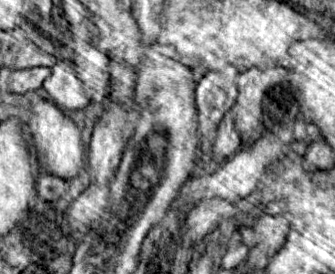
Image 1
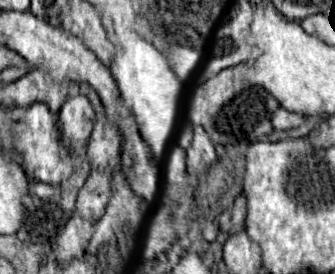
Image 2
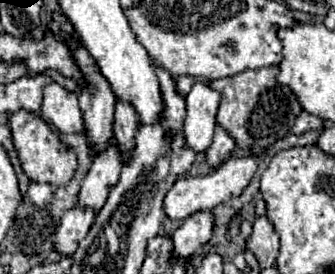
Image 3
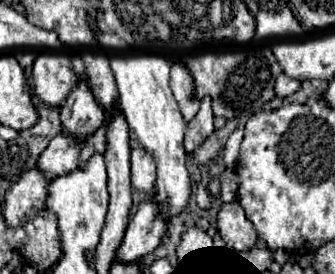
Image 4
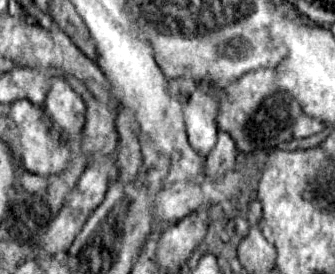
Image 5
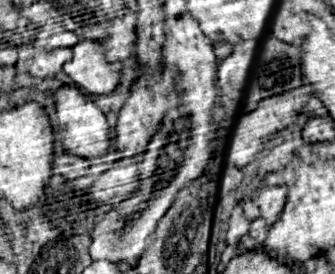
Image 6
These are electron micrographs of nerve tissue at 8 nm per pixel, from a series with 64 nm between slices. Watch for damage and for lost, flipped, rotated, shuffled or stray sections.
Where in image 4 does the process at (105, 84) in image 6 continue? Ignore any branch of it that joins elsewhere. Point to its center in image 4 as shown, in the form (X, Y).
(54, 75)

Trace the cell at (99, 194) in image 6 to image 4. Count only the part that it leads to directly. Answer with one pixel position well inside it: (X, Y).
(24, 201)

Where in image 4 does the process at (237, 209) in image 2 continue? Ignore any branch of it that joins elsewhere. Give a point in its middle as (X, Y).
(229, 181)

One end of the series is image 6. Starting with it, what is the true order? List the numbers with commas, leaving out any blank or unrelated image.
6, 1, 3, 5, 2, 4

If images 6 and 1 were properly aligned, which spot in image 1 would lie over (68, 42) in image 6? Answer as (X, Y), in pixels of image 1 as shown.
(47, 63)

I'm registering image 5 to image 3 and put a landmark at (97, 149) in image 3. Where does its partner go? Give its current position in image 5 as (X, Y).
(98, 143)

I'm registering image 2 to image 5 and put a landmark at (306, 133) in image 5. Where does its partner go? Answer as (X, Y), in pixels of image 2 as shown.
(288, 127)

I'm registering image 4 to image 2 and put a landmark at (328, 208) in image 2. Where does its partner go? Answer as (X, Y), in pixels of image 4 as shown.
(325, 176)

